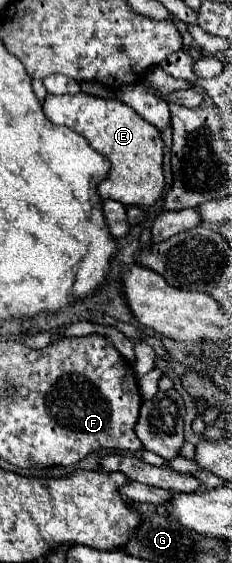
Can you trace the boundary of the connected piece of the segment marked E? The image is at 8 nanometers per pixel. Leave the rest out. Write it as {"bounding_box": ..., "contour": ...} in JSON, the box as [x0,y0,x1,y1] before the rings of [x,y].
{"bounding_box":[43,93,165,205],"contour":[[[87,93],[47,95],[43,111],[51,123],[71,127],[83,135],[95,151],[111,161],[111,173],[99,185],[99,195],[103,199],[113,199],[123,205],[155,205],[159,201],[165,189],[163,139],[159,129],[147,123],[129,105]]]}

